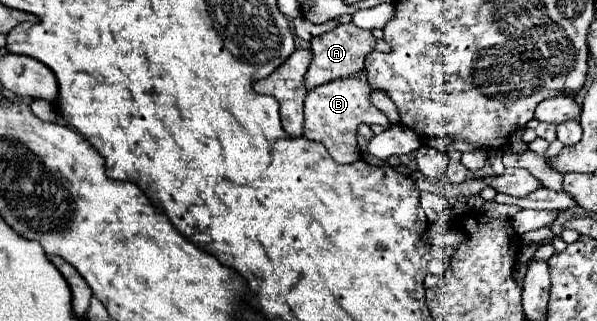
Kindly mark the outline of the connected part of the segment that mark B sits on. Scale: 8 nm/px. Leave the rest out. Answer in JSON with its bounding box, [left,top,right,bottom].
[305,71,389,163]

